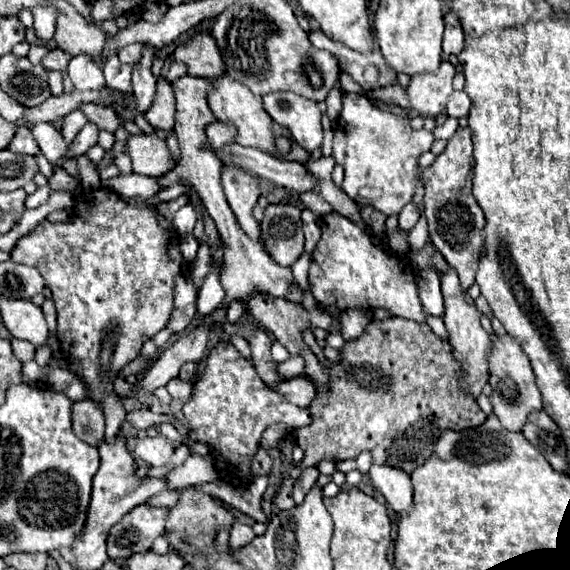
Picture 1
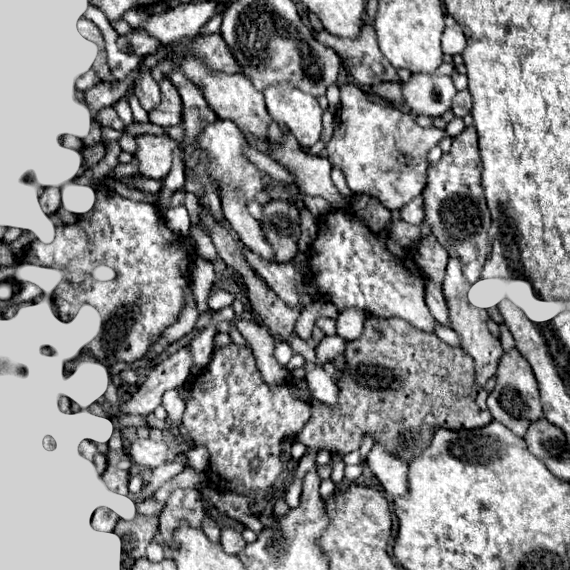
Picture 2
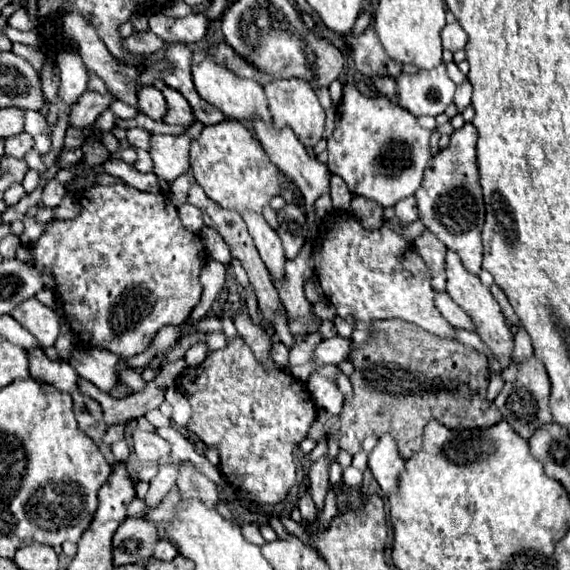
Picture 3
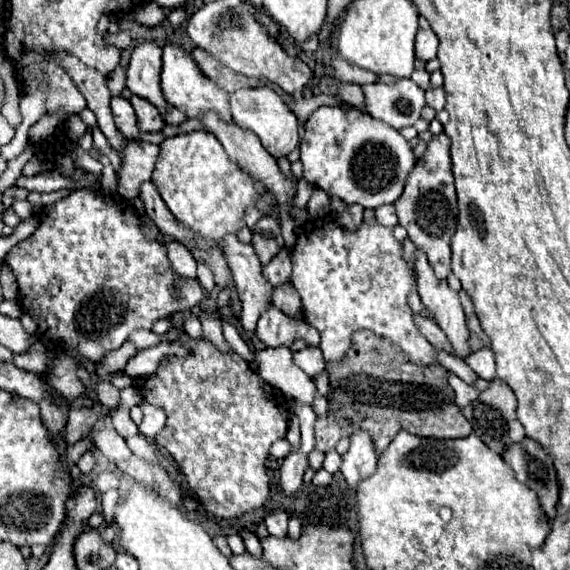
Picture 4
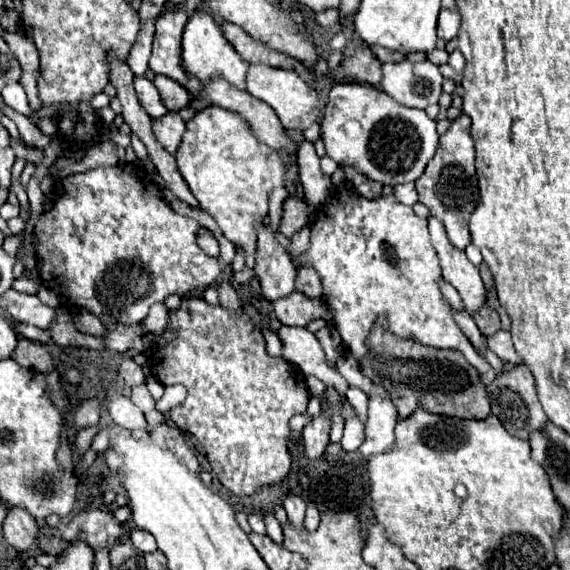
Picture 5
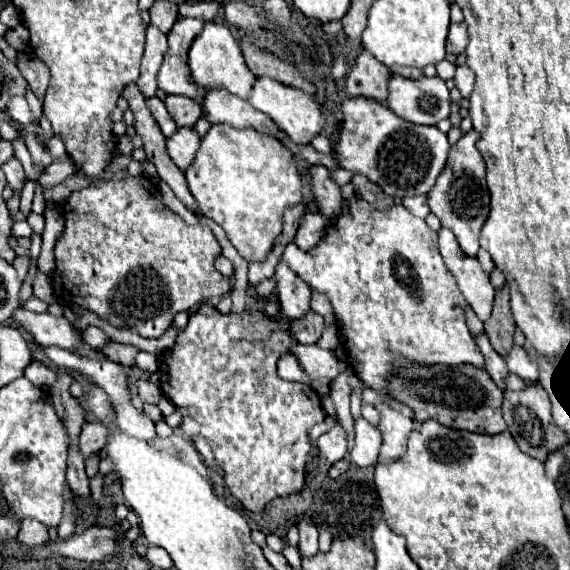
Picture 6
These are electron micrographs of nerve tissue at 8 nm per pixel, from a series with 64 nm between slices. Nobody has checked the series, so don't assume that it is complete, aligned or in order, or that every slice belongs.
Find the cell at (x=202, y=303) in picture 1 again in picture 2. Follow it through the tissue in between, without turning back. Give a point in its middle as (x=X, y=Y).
(x=219, y=299)

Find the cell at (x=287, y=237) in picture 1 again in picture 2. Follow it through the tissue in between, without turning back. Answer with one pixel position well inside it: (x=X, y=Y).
(x=280, y=220)

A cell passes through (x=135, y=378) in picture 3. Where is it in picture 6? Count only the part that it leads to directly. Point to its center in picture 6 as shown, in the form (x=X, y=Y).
(x=151, y=393)

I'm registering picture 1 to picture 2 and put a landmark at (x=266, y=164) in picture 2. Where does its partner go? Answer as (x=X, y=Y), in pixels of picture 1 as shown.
(x=272, y=167)

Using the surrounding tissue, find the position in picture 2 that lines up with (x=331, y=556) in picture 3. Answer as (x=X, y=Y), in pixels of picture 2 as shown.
(x=324, y=551)

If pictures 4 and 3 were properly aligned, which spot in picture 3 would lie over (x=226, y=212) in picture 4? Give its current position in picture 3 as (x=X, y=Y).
(x=261, y=202)

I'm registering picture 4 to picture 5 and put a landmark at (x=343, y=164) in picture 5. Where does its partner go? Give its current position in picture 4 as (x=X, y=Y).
(x=323, y=187)

